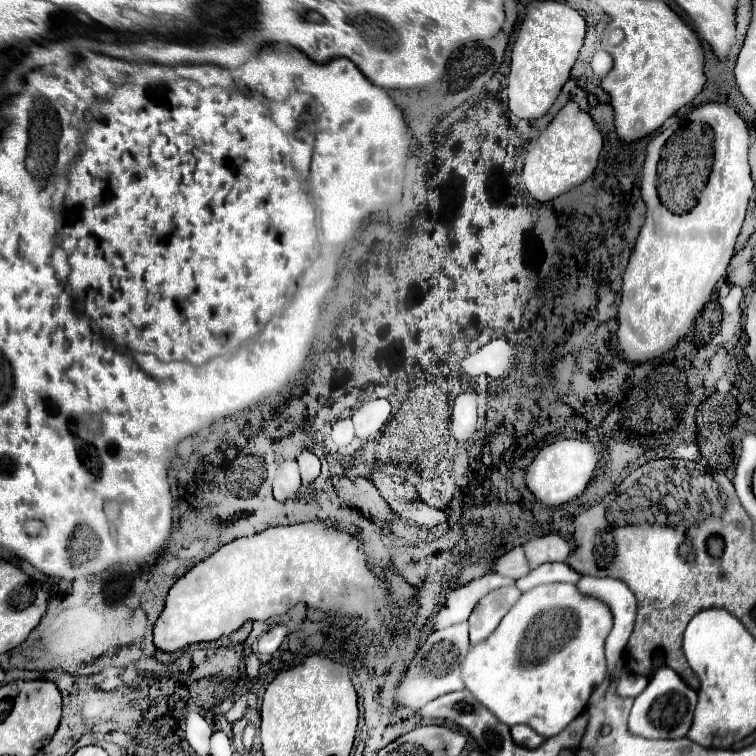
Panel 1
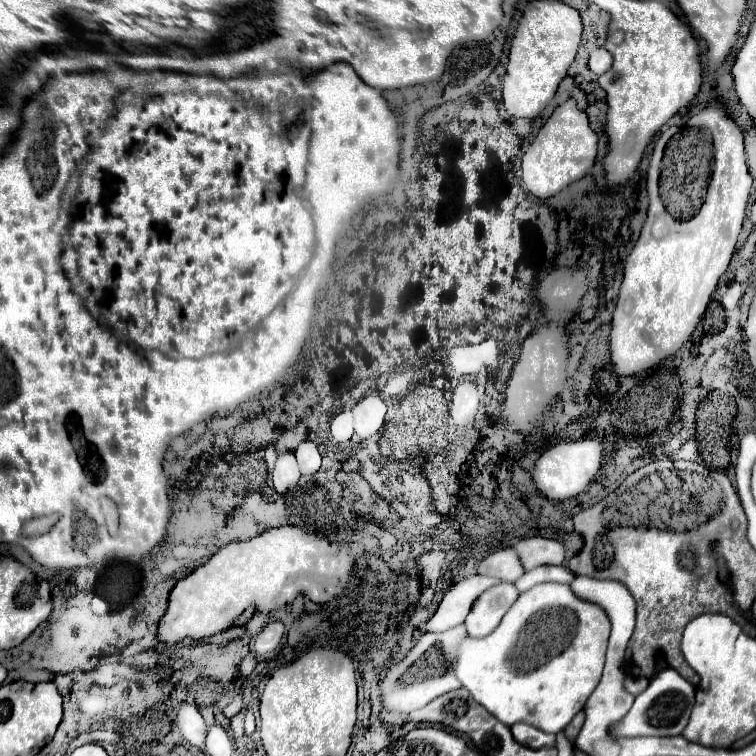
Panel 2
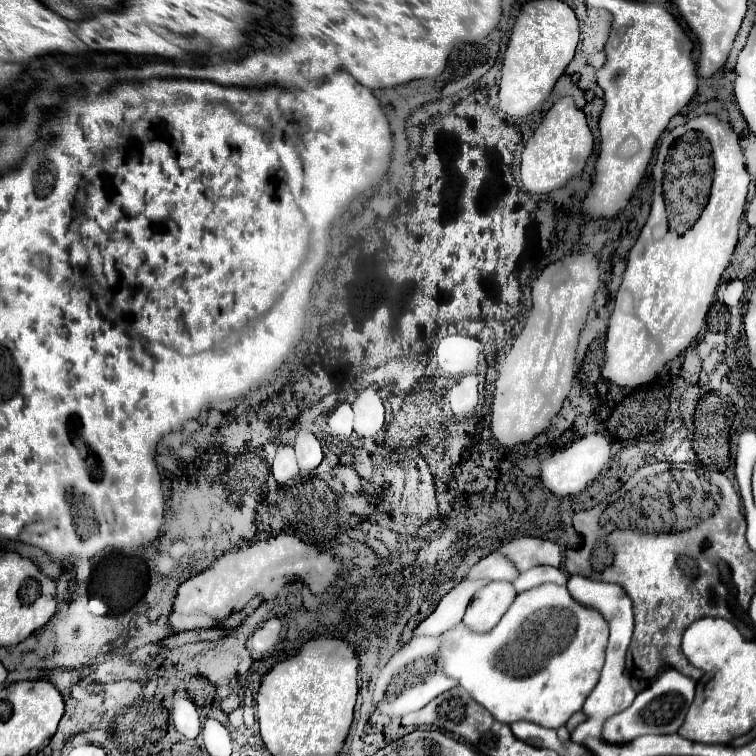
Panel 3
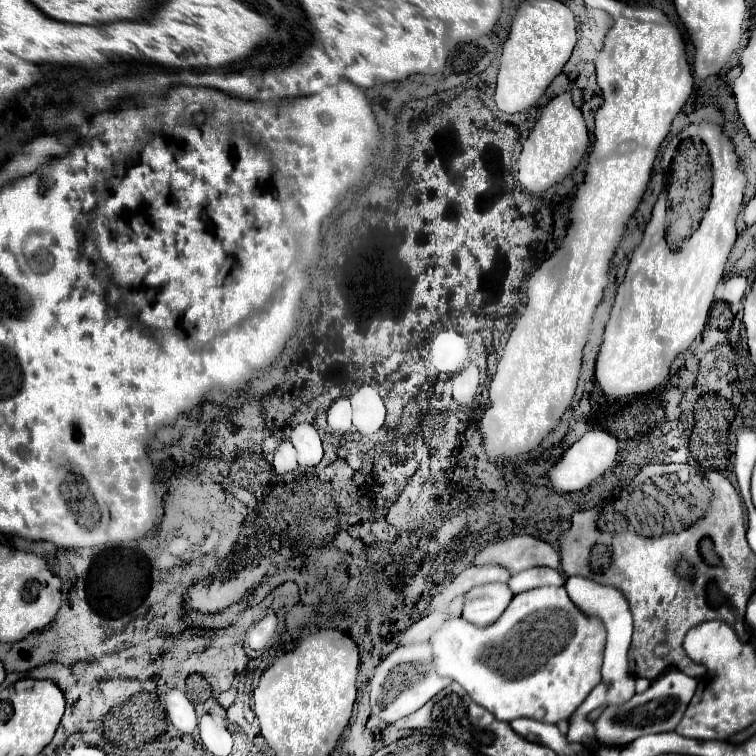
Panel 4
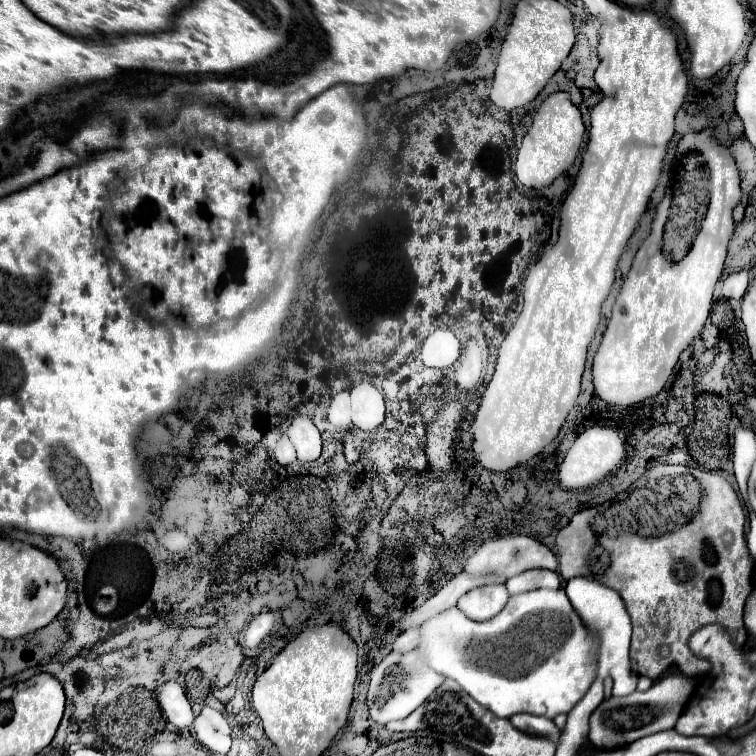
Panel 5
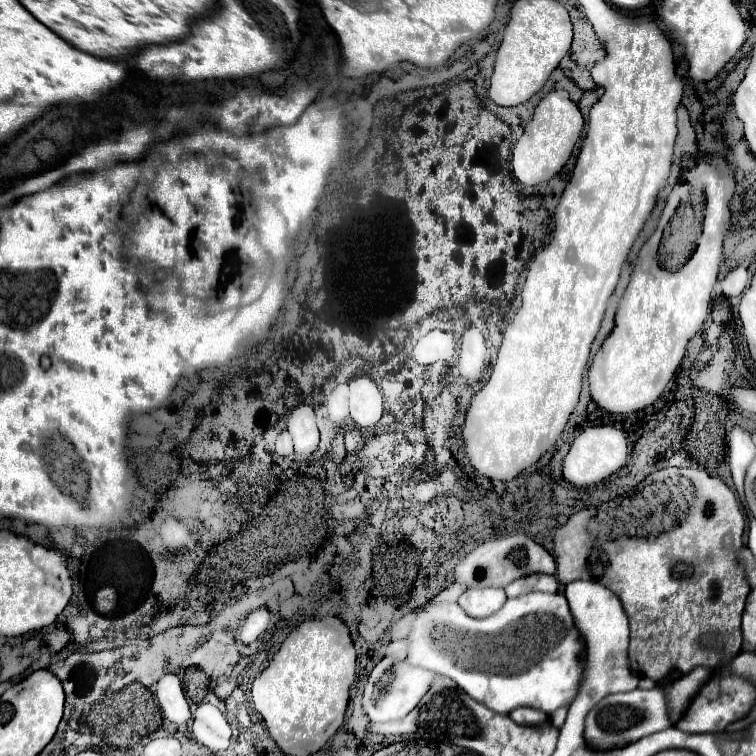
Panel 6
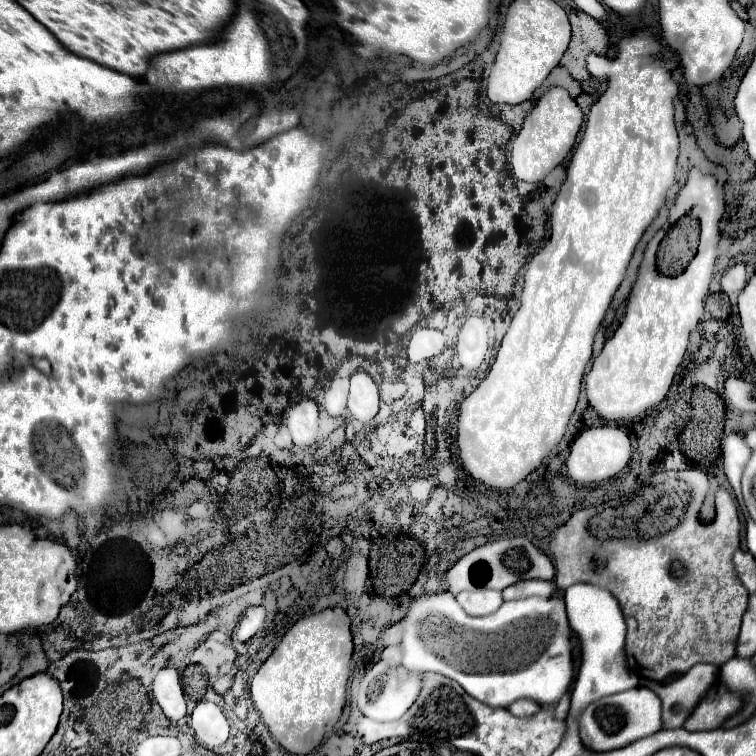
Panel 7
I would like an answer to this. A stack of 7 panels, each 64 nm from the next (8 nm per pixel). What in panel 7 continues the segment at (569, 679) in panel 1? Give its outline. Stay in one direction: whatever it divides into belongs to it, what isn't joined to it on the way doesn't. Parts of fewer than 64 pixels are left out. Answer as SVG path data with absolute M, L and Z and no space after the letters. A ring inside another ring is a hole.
M450 592L424 594L406 610L404 616L404 634L402 634L402 666L410 672L438 672L446 678L456 680L472 698L490 704L508 708L518 698L530 698L538 704L552 704L570 690L574 664L572 664L572 646L570 646L570 626L566 618L564 600L558 596L552 598L526 598L504 602L498 612L472 618L456 602Z

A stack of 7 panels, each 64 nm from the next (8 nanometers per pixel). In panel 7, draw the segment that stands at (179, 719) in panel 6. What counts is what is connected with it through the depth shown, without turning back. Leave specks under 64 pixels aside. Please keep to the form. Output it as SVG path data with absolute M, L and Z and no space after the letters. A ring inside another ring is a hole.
M162 668L152 682L152 692L166 718L180 720L186 716L186 700L176 668Z

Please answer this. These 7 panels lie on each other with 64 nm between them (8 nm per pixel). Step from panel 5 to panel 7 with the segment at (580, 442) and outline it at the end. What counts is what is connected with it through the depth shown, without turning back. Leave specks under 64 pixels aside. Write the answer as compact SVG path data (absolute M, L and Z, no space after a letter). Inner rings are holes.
M616 426L588 428L574 440L574 444L570 448L570 456L566 460L566 468L574 482L580 482L580 484L600 482L600 480L616 476L628 464L630 456L632 456L630 438L624 430L620 430Z

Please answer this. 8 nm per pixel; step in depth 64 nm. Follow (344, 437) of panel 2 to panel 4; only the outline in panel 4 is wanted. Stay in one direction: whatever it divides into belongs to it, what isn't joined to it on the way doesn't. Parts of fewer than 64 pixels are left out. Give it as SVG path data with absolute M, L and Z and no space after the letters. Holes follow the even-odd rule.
M340 397L335 400L327 411L327 422L340 432L352 430L350 417L351 403L349 397Z

